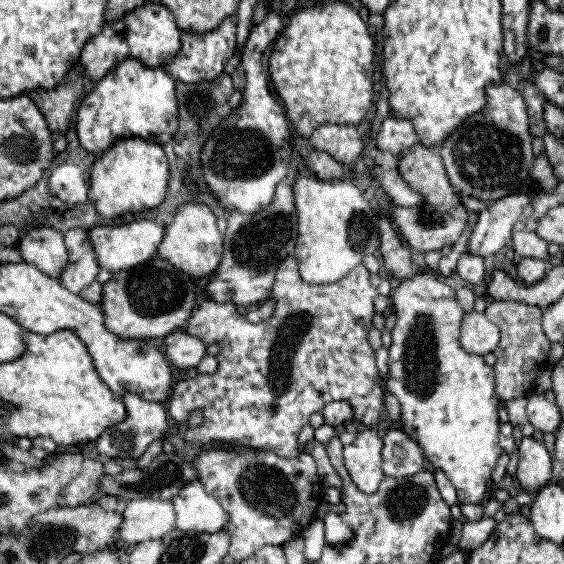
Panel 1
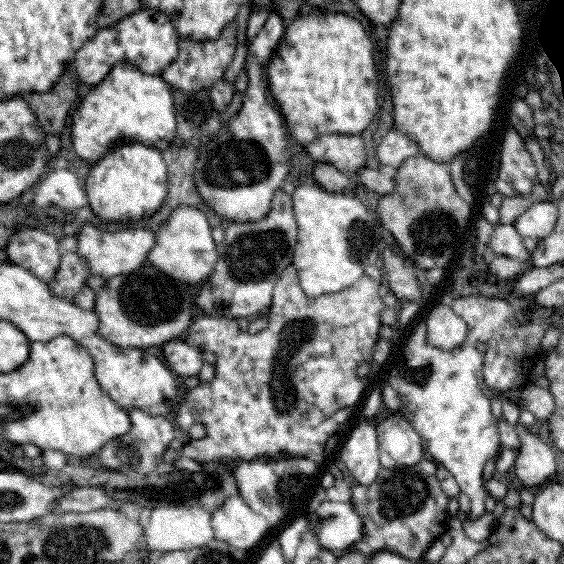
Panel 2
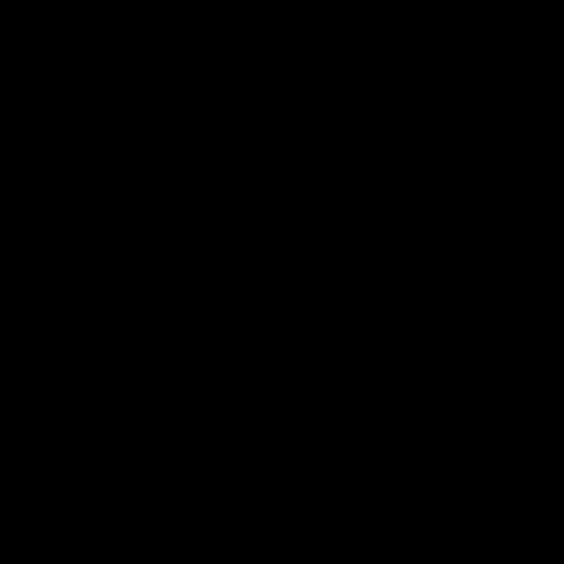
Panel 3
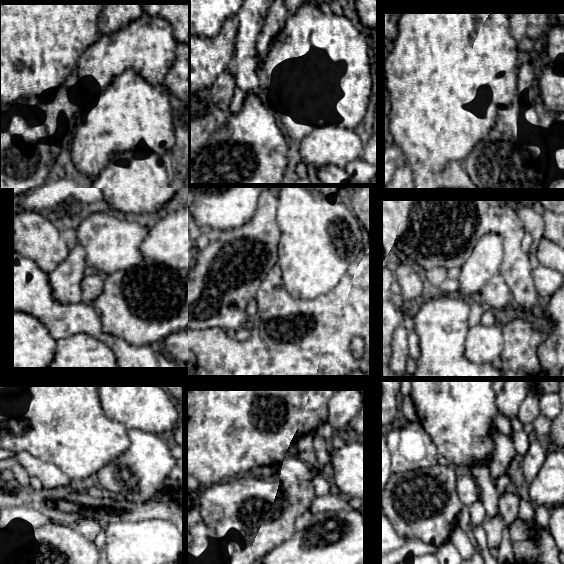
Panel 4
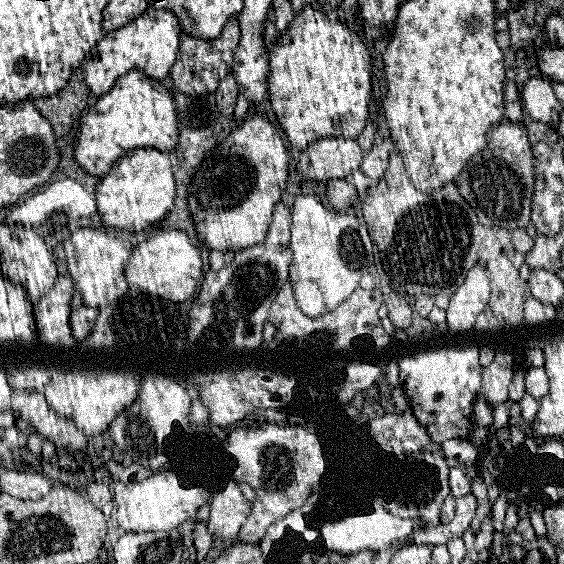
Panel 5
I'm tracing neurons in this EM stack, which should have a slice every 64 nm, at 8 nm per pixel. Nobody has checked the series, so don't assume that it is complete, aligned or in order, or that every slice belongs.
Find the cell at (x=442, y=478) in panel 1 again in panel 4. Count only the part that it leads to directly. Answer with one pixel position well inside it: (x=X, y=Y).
(x=467, y=485)

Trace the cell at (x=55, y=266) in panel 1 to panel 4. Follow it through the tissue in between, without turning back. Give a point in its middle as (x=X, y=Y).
(x=32, y=236)

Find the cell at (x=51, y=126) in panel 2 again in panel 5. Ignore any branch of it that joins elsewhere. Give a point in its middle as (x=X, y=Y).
(x=62, y=110)

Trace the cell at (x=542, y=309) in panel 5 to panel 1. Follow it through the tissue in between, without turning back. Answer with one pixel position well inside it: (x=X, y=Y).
(x=530, y=271)

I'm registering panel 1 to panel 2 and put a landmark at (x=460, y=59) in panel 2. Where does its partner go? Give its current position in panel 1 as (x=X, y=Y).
(x=447, y=43)

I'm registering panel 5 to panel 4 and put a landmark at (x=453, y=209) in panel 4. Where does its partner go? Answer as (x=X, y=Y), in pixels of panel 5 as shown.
(x=442, y=228)

